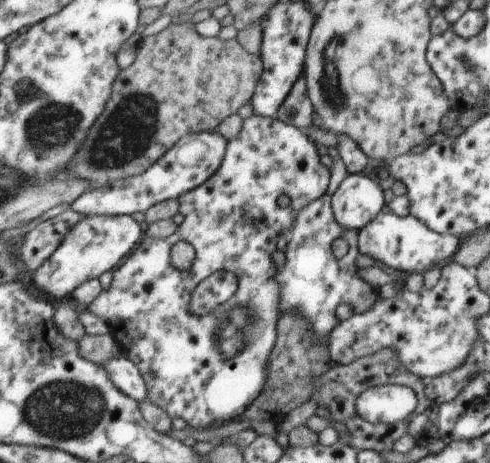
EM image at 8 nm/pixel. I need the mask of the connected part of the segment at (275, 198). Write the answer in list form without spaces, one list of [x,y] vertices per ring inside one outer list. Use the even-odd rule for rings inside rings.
[[[251,115],[246,119],[242,119],[239,132],[227,141],[227,154],[224,155],[219,170],[202,185],[192,188],[191,191],[187,191],[178,198],[179,213],[183,216],[183,221],[180,222],[178,231],[162,239],[145,237],[136,250],[113,270],[114,277],[111,286],[108,289],[102,289],[101,294],[87,306],[85,311],[91,312],[106,322],[109,332],[120,342],[125,356],[137,365],[139,372],[145,379],[149,400],[165,410],[172,419],[181,418],[191,428],[233,424],[233,420],[241,420],[245,410],[251,407],[252,403],[255,403],[256,399],[259,398],[261,390],[265,386],[265,378],[267,378],[267,373],[269,372],[269,359],[276,342],[277,322],[279,322],[279,314],[281,312],[281,284],[274,279],[280,274],[277,269],[277,236],[291,234],[297,213],[326,192],[331,172],[319,163],[319,157],[314,142],[308,137],[307,133],[296,126],[285,124],[284,121],[280,121],[275,116]],[[179,240],[185,240],[193,247],[194,258],[189,270],[177,270],[171,264],[171,248]],[[217,271],[233,273],[237,283],[235,292],[224,303],[220,304],[219,312],[215,316],[209,313],[203,313],[202,315],[192,313],[189,311],[189,304],[193,292],[203,280]]]

